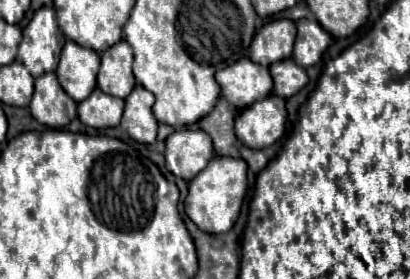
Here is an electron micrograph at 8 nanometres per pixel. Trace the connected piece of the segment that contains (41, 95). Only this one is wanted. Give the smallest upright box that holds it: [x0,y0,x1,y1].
[30,72,76,128]

